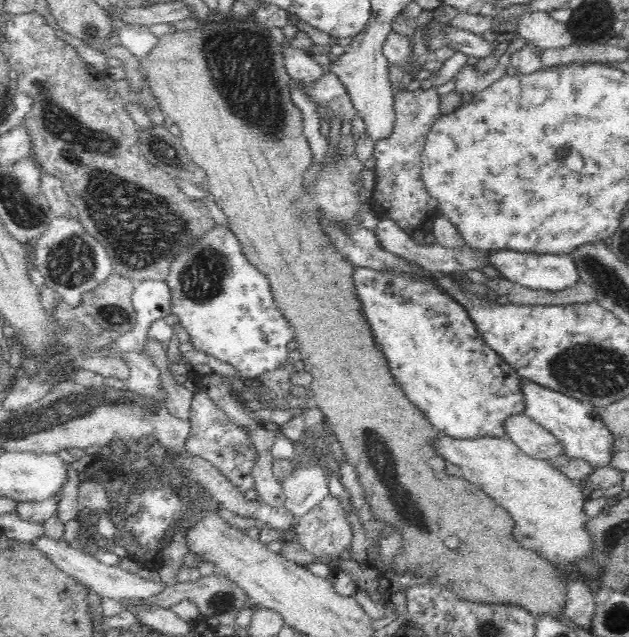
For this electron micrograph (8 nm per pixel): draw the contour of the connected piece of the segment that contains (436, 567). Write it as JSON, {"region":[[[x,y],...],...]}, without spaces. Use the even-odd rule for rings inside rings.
{"region":[[[234,16],[230,21],[223,19],[223,21],[212,22],[207,24],[207,26],[204,26],[201,22],[200,27],[196,30],[176,30],[175,32],[160,36],[159,44],[145,57],[140,58],[140,63],[141,70],[145,71],[145,79],[147,79],[148,85],[152,88],[152,92],[161,104],[163,114],[169,116],[181,130],[179,138],[182,141],[183,147],[193,157],[195,164],[205,169],[207,179],[209,179],[208,192],[215,197],[215,203],[222,209],[227,220],[229,220],[228,228],[238,238],[243,254],[261,274],[267,277],[275,306],[289,323],[294,341],[297,342],[297,350],[301,352],[304,369],[312,374],[309,388],[311,388],[316,398],[316,406],[327,417],[327,422],[329,422],[329,426],[335,433],[337,444],[342,445],[344,449],[343,454],[356,473],[358,485],[361,487],[366,504],[368,504],[372,512],[372,519],[382,522],[385,529],[394,529],[400,533],[401,546],[398,546],[393,558],[390,559],[389,571],[404,578],[405,575],[407,575],[407,578],[409,578],[409,575],[413,575],[410,578],[410,583],[422,581],[428,582],[430,586],[439,585],[439,587],[443,587],[443,589],[455,594],[455,596],[466,602],[515,606],[527,611],[537,621],[545,615],[557,619],[559,614],[564,613],[566,610],[567,585],[572,578],[572,574],[567,568],[557,566],[555,563],[547,560],[547,558],[542,557],[538,554],[537,550],[522,546],[520,540],[513,534],[515,519],[502,506],[497,505],[490,496],[487,496],[479,485],[469,482],[462,476],[449,476],[447,474],[445,457],[437,453],[436,446],[433,445],[433,442],[436,442],[437,438],[441,436],[441,432],[431,424],[425,411],[417,408],[417,405],[409,400],[409,397],[405,395],[405,391],[401,389],[400,382],[391,374],[389,359],[387,359],[385,351],[379,348],[375,335],[373,335],[373,330],[371,330],[369,321],[367,321],[365,316],[363,303],[357,296],[352,274],[354,271],[353,265],[337,251],[317,220],[309,218],[308,222],[304,222],[300,218],[293,216],[293,200],[297,198],[297,192],[302,188],[304,172],[309,169],[314,161],[314,156],[306,137],[303,135],[303,112],[295,106],[295,102],[293,102],[290,96],[292,79],[286,70],[285,60],[285,46],[281,46],[278,41],[271,37],[269,27],[264,27],[253,18],[240,20],[238,16]],[[447,536],[455,536],[459,540],[459,548],[449,548],[449,544],[445,542]]]}

